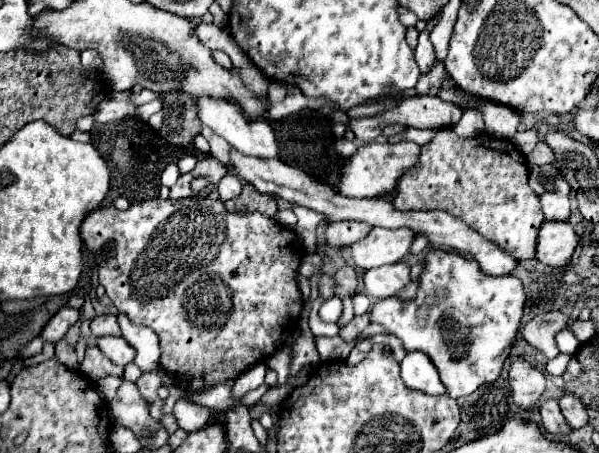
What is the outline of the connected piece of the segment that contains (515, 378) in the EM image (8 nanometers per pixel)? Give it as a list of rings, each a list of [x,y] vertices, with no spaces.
[[[511,356],[509,382],[513,388],[513,400],[519,408],[533,408],[545,390],[543,372],[521,356]]]

